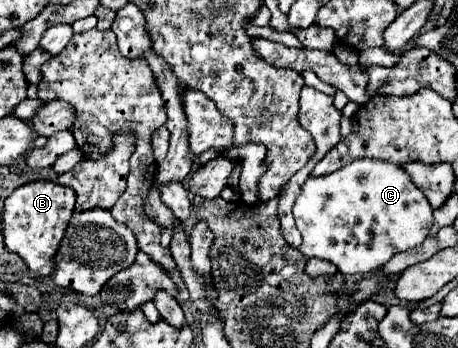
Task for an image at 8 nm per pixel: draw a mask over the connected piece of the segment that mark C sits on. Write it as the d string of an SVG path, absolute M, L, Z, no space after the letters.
M358 158L328 176L308 178L300 196L296 198L292 212L296 218L296 228L302 234L302 254L306 258L324 258L336 264L342 274L362 276L376 272L394 254L420 246L432 228L432 206L428 204L426 196L412 184L404 168L372 158Z

